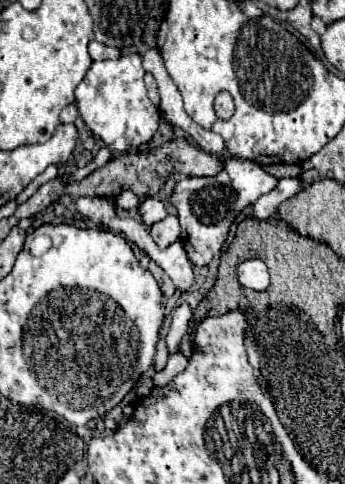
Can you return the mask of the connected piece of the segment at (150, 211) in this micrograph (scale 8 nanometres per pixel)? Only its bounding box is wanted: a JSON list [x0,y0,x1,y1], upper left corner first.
[138,196,168,226]

